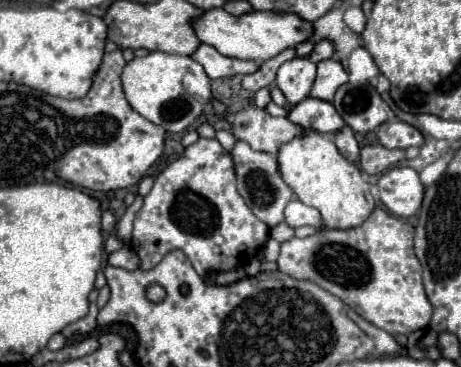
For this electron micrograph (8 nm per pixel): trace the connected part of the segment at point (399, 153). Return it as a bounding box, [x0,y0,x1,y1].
[360,145,406,175]

